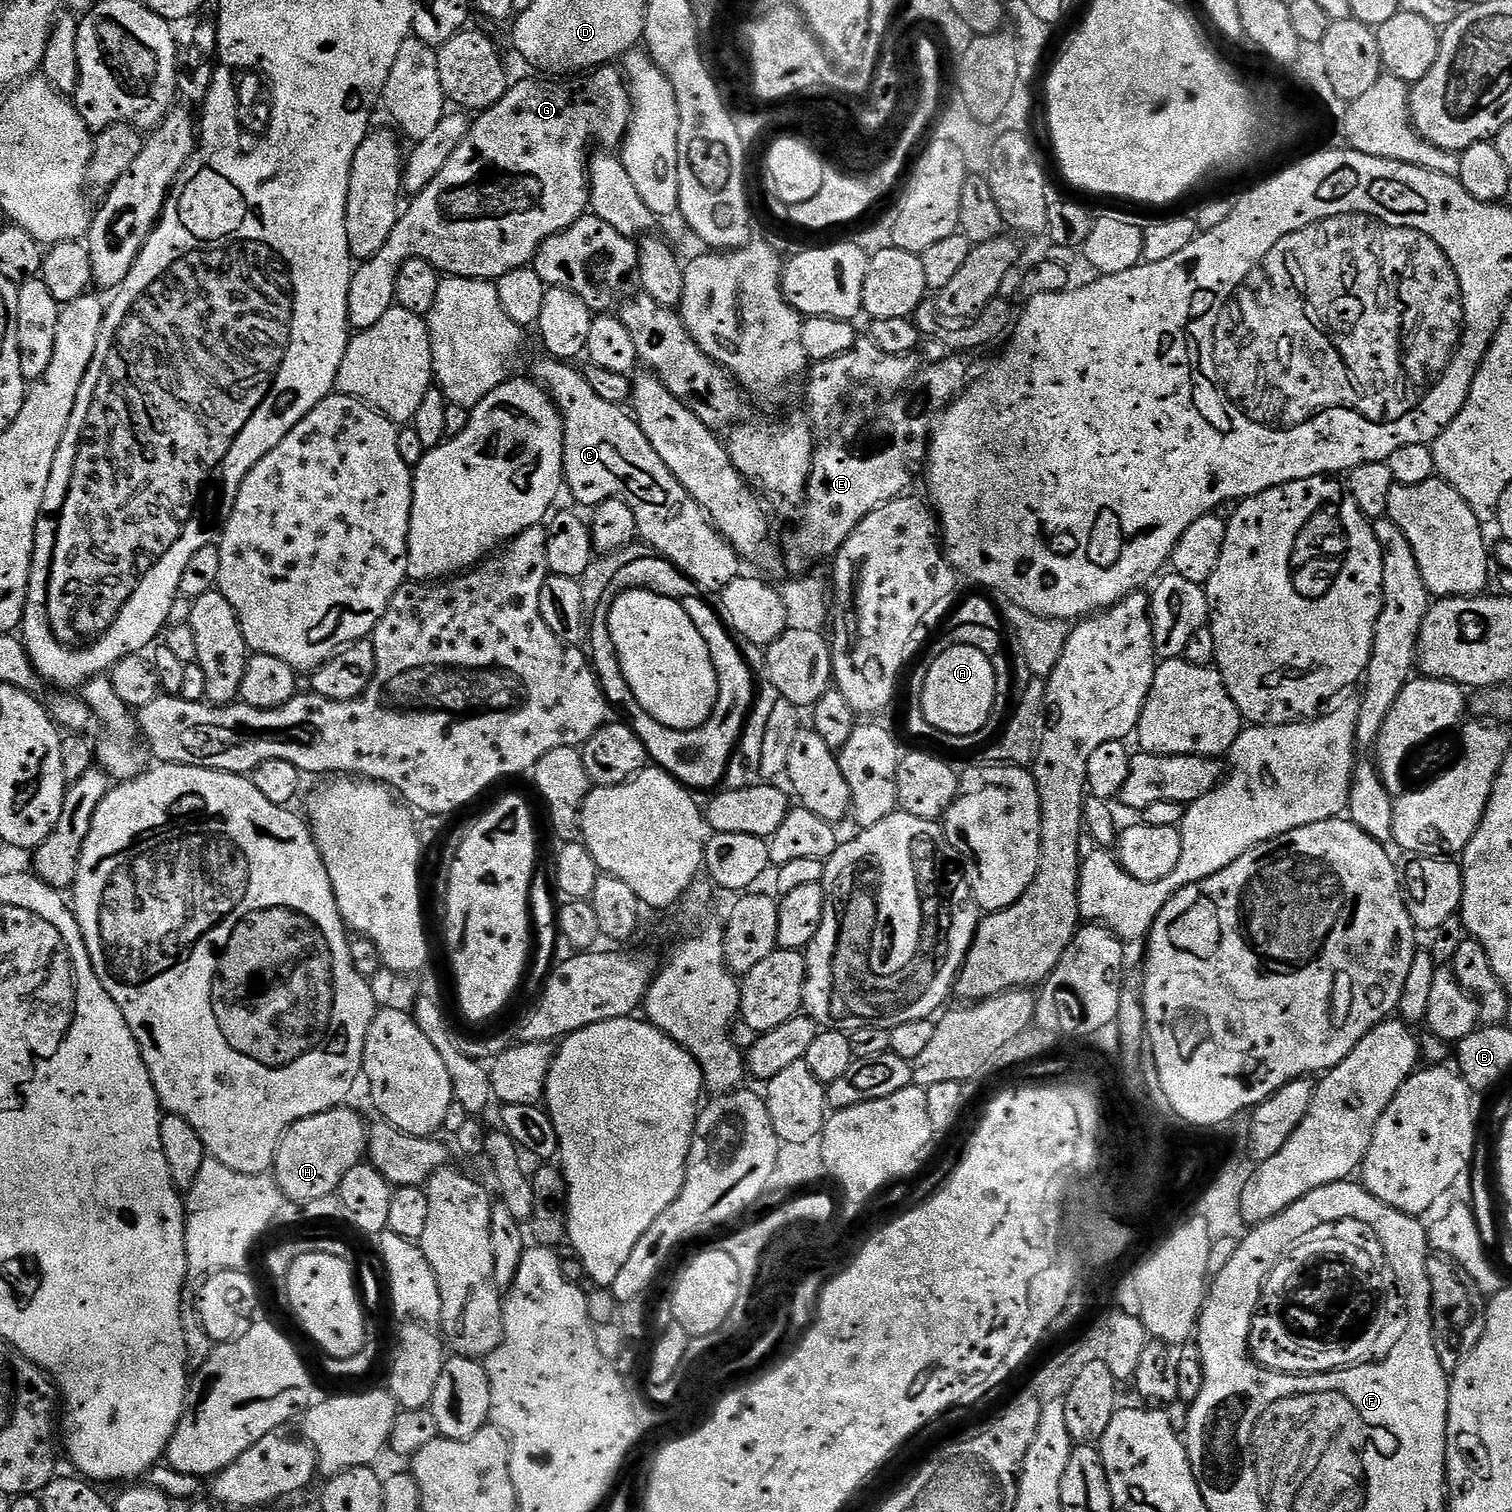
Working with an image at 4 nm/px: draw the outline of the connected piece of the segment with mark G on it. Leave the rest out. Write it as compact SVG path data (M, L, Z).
M601 66L587 74L576 74L571 78L536 79L540 80L520 80L517 84L515 81L509 87L508 93L497 104L483 109L477 115L480 117L477 120L475 117L471 121L462 146L458 146L458 150L454 150L454 154L450 154L450 162L446 162L446 166L442 166L442 174L438 174L438 178L434 178L434 182L425 186L417 196L411 197L410 203L412 205L409 208L407 205L401 211L386 246L382 246L382 250L378 250L378 254L374 254L374 258L363 261L353 271L350 294L348 295L348 322L353 329L359 330L374 326L374 322L379 322L382 314L386 314L386 310L394 307L396 279L406 262L410 262L414 258L422 258L426 262L430 262L442 274L448 276L465 276L471 280L495 281L502 274L510 274L510 270L529 267L535 261L536 251L543 240L566 230L579 216L585 215L589 211L588 157L590 147L588 148L588 139L591 136L597 136L604 143L601 145L612 146L608 144L616 144L616 146L620 146L624 143L624 135L628 132L628 127L632 125L632 97L626 83L625 73L616 66Z

